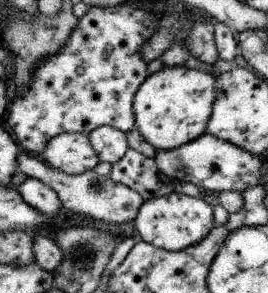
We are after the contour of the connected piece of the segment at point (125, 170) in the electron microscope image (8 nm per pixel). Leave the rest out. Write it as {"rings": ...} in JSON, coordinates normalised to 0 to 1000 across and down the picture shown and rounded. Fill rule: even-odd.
{"rings":[[[489,502],[474,529],[418,567],[403,608],[515,655],[537,686],[653,655],[649,618],[590,577],[571,539],[545,539]]]}

